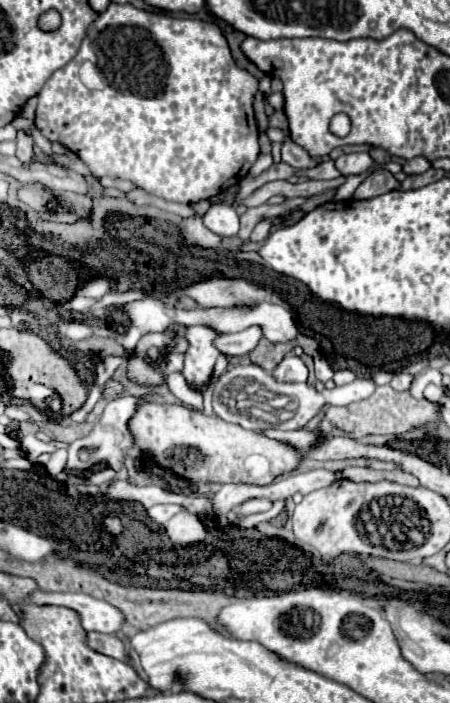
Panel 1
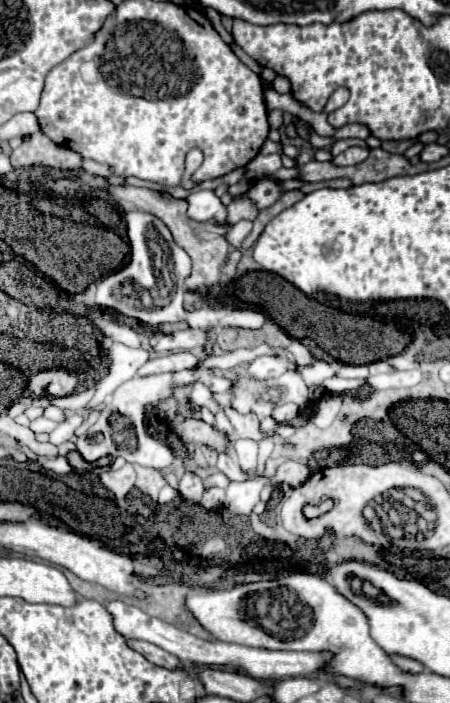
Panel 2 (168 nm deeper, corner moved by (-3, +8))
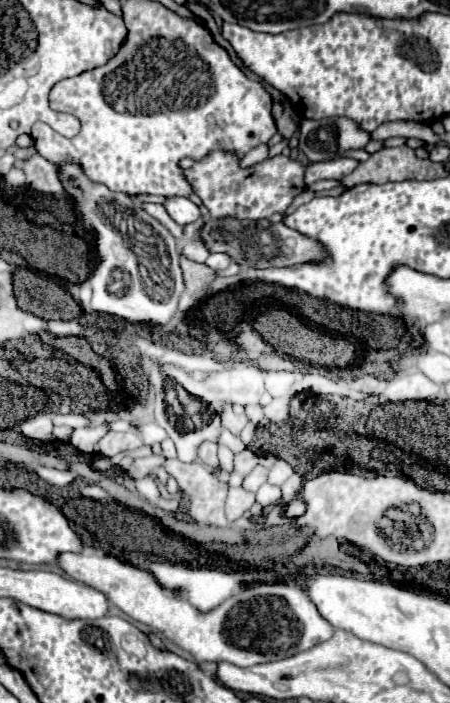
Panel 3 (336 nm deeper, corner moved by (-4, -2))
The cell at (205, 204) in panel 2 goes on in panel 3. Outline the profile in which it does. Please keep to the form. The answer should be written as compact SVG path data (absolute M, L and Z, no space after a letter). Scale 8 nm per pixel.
M167 197L163 207L169 213L169 217L179 225L187 225L199 219L199 207L187 197Z

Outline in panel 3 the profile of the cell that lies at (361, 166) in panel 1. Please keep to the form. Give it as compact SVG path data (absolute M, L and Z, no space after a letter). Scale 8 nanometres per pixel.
M341 157L341 159L311 163L311 165L307 167L305 185L309 187L311 183L315 183L315 181L319 181L319 179L343 179L343 177L349 175L355 167L357 167L357 161L351 159L351 157Z

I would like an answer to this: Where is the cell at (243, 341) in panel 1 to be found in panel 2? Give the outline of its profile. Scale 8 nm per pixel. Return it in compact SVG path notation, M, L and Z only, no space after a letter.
M188 327L184 331L160 337L156 351L200 351L206 343L208 343L208 331Z

